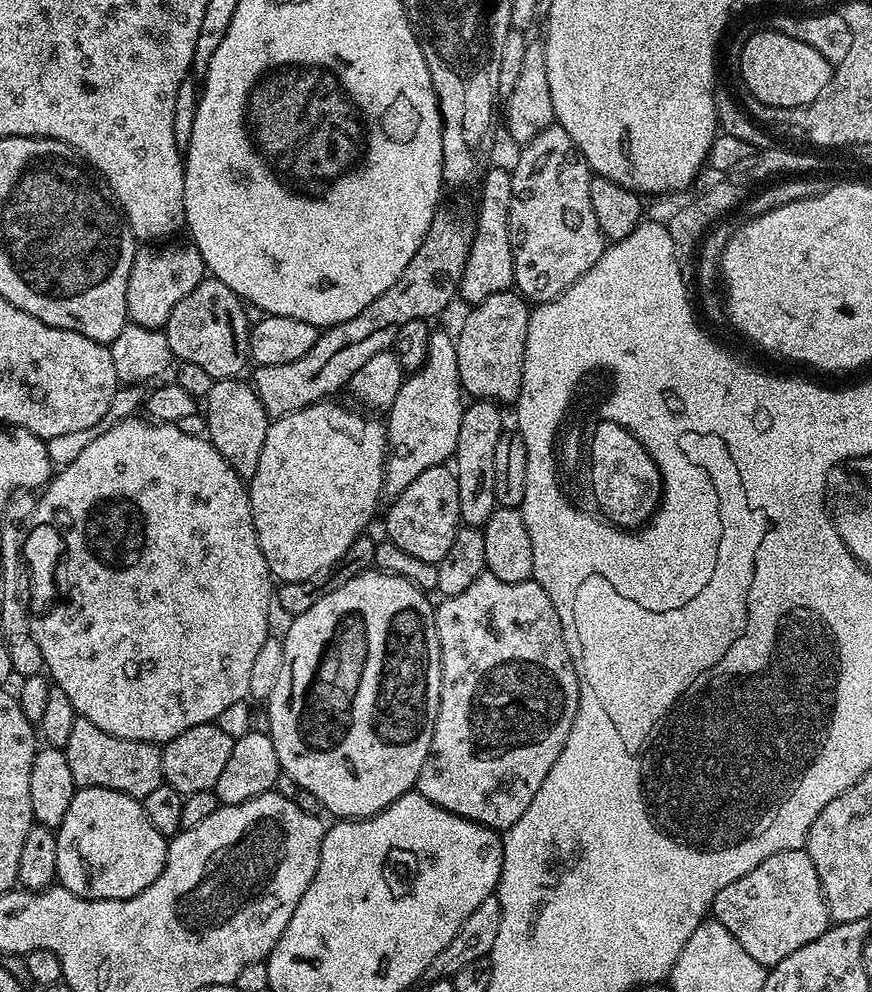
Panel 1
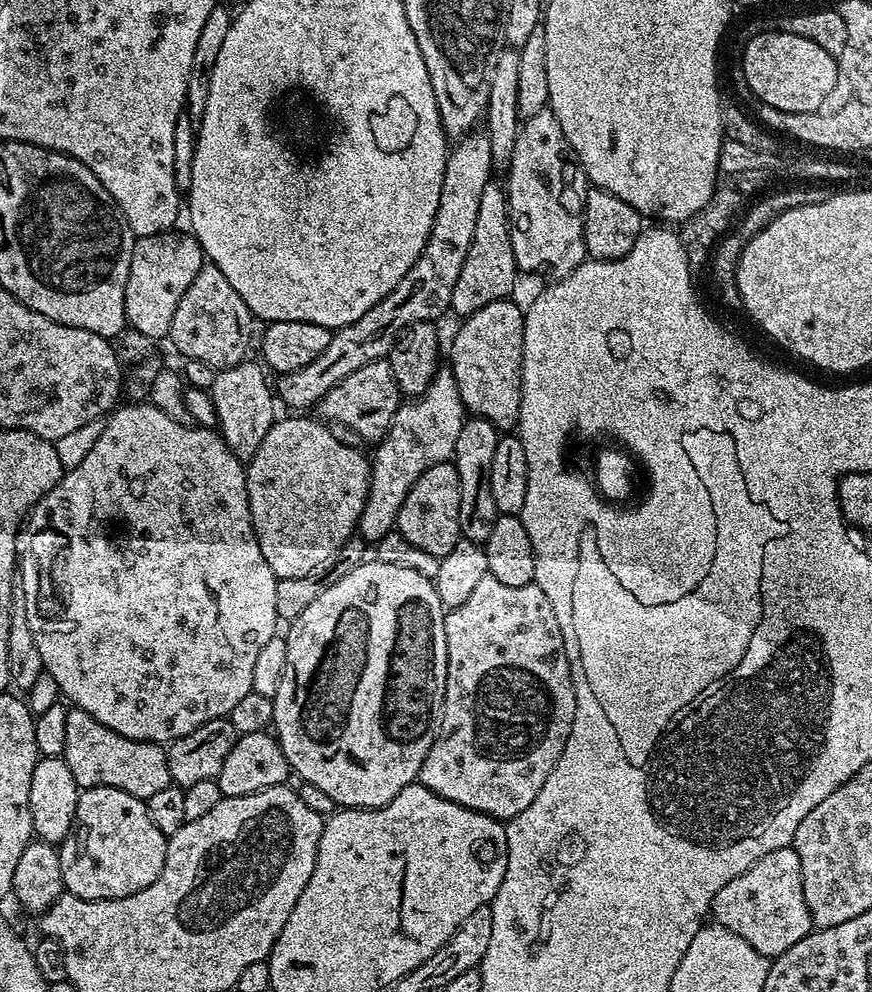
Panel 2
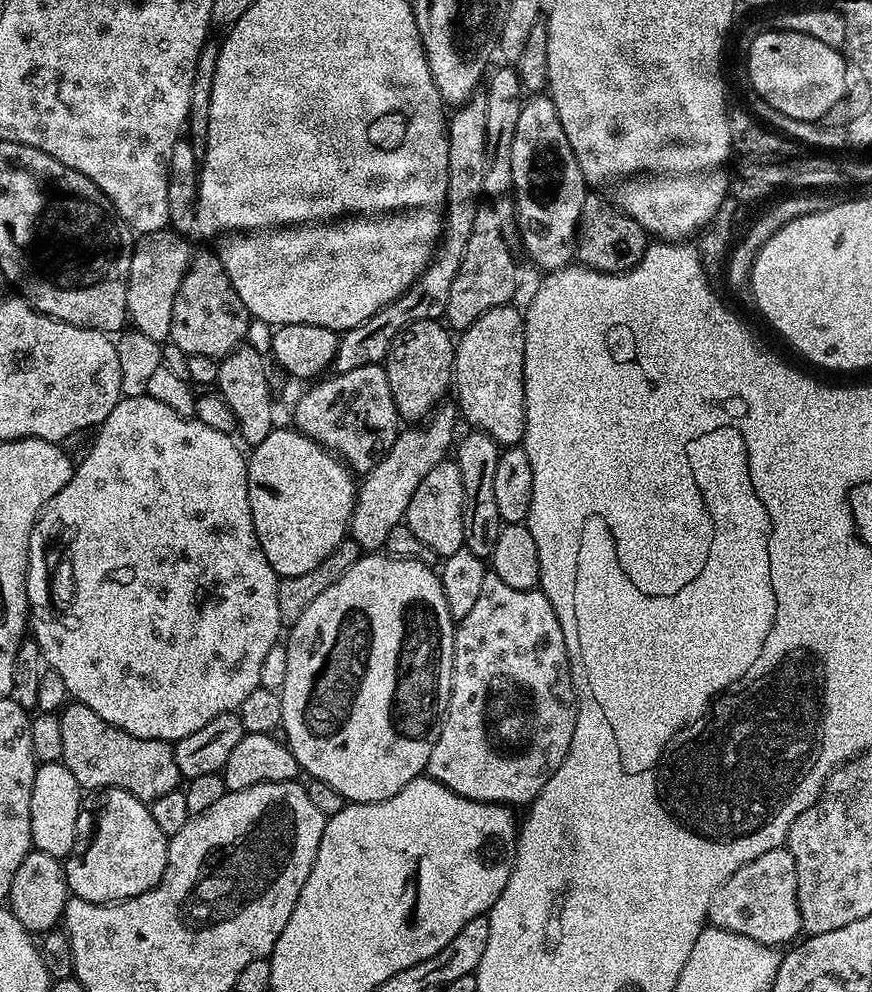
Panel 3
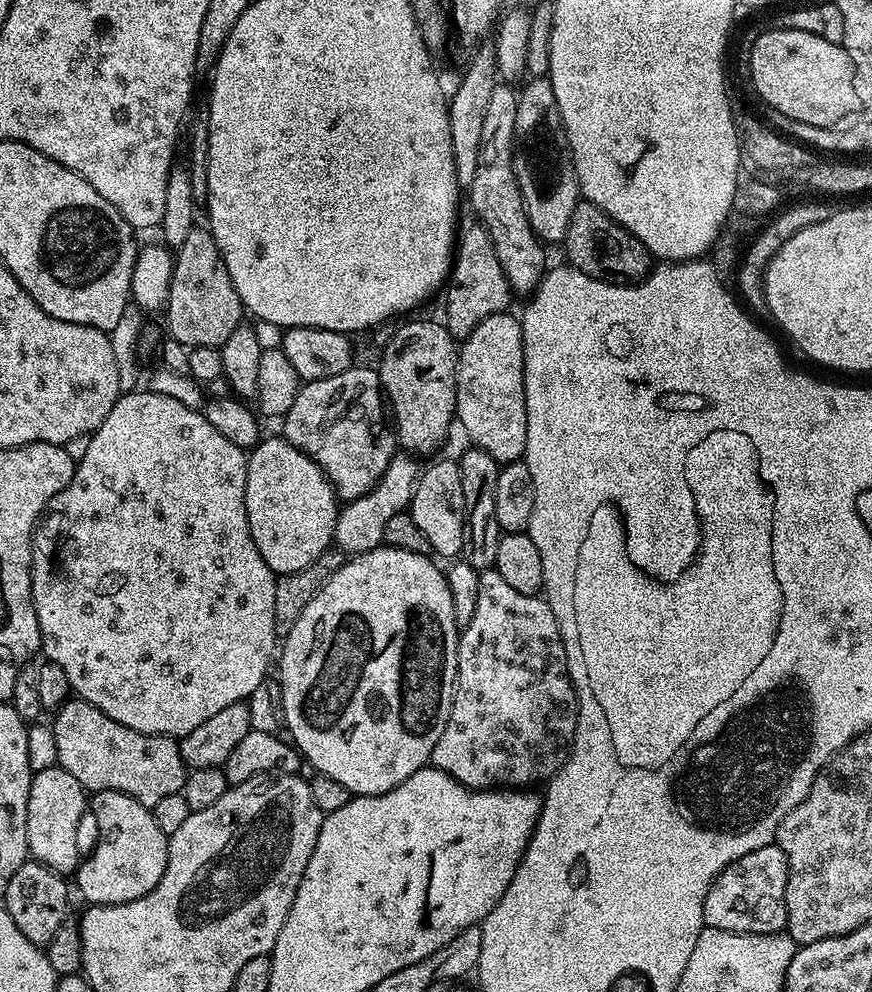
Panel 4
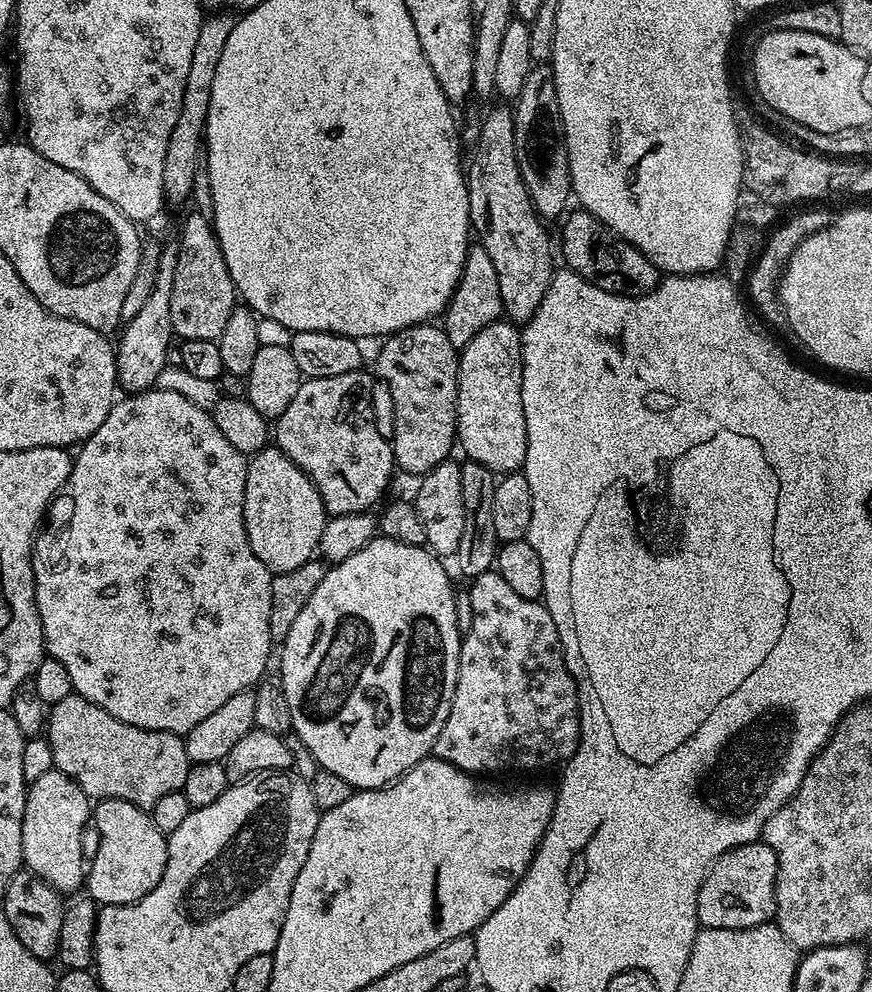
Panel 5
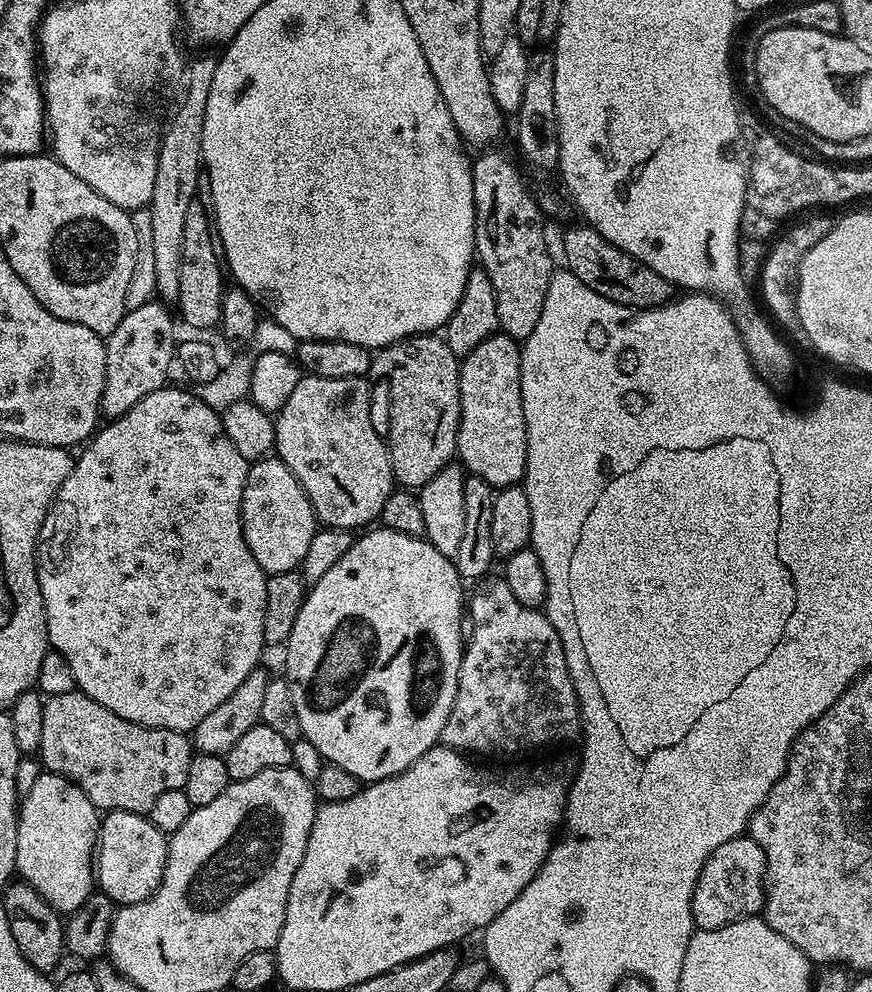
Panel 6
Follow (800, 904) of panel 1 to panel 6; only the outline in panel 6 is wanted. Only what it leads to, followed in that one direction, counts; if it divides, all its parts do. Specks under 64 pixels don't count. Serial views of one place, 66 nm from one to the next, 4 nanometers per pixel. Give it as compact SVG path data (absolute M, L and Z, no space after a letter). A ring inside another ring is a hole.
M745 834L722 842L710 858L704 860L692 895L692 923L699 930L718 930L746 916L764 911L764 875L768 869L766 854L758 842Z

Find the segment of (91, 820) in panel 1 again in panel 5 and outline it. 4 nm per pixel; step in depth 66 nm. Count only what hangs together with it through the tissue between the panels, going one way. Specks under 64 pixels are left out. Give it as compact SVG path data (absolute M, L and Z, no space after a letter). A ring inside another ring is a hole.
M121 800L99 801L94 808L94 828L95 824L100 841L88 868L87 895L100 906L133 904L146 898L162 882L168 861L168 836L154 826L145 809Z

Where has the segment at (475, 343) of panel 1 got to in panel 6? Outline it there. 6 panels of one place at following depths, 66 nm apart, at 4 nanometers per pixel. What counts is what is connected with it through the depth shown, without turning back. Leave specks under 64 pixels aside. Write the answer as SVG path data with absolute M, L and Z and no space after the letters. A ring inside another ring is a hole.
M497 331L495 336L486 338L486 342L478 342L478 346L460 360L460 425L456 435L456 456L471 475L482 478L494 490L520 484L526 470L528 435L522 410L520 350L521 345L517 341Z

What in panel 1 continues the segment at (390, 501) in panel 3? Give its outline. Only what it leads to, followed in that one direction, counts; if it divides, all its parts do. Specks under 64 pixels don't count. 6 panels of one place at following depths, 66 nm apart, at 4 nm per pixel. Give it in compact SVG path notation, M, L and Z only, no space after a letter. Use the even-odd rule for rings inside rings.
M433 331L428 340L428 349L424 352L424 361L415 372L405 375L402 386L398 390L398 398L394 398L392 405L387 408L386 435L388 446L384 462L384 490L383 495L395 498L422 474L422 470L430 470L439 464L447 465L455 457L458 446L458 429L462 427L462 414L465 401L460 401L462 389L458 374L458 350L453 333Z

